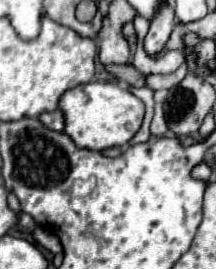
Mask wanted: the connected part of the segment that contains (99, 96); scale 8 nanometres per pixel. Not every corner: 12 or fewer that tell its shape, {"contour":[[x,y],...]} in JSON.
{"contour":[[118,83],[68,89],[64,133],[92,151],[126,145],[144,103]]}

